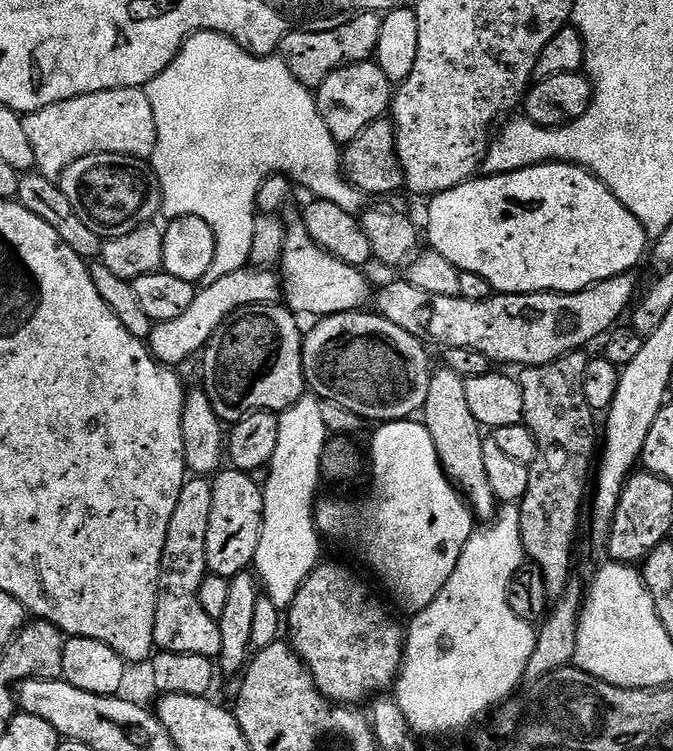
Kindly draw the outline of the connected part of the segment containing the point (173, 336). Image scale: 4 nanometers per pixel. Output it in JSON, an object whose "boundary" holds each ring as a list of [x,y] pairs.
{"boundary":[[[249,266],[238,270],[234,274],[226,274],[226,278],[218,278],[218,282],[210,282],[204,284],[197,291],[194,302],[190,302],[190,307],[179,318],[174,318],[170,322],[162,322],[161,324],[153,323],[152,333],[147,338],[147,345],[152,349],[152,355],[160,361],[161,364],[169,366],[177,366],[176,364],[184,364],[191,356],[199,357],[204,351],[204,347],[208,345],[208,339],[211,338],[218,330],[218,326],[222,326],[222,322],[228,319],[230,314],[234,314],[240,308],[246,306],[258,306],[259,304],[280,304],[282,300],[282,285],[279,275],[275,271],[267,268],[258,268]]]}

